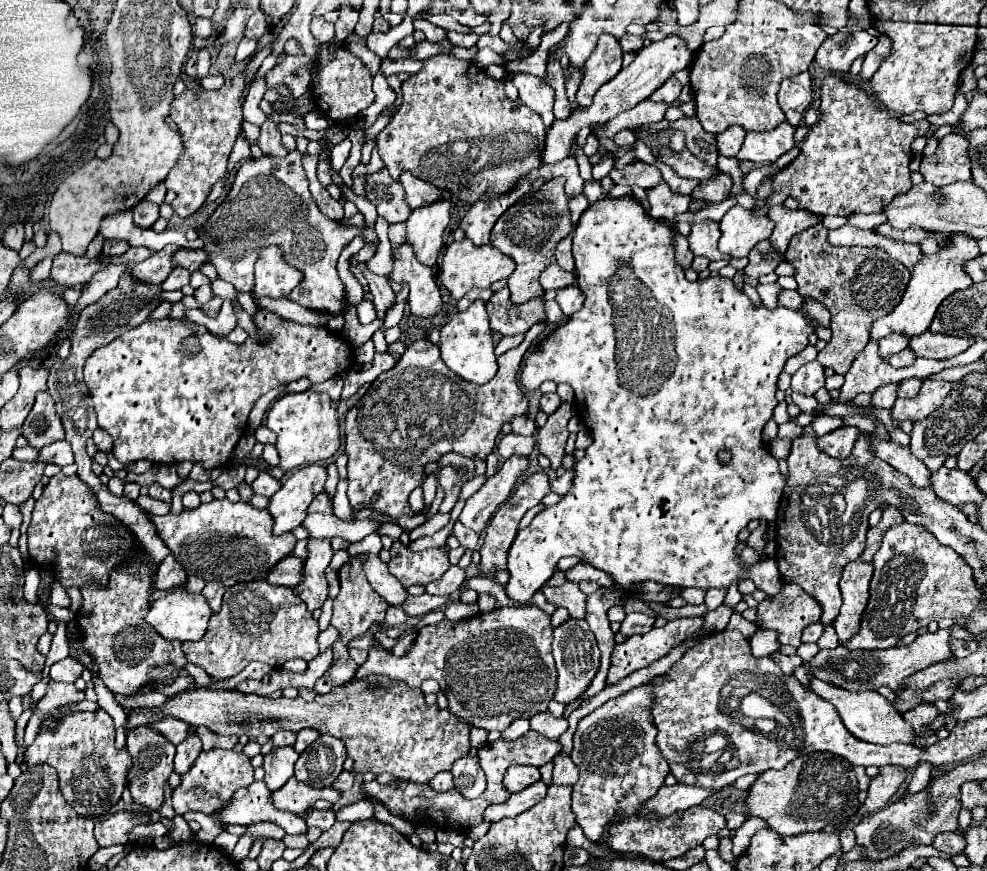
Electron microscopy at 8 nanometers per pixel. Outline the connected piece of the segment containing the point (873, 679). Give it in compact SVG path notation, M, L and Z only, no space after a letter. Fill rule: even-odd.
M939 630L935 634L927 632L927 634L919 636L913 644L903 646L903 648L895 646L895 648L887 648L887 650L849 650L845 646L837 646L835 650L819 650L809 662L803 662L799 668L795 668L793 676L803 686L809 686L809 676L813 676L813 678L829 682L833 686L851 690L851 692L877 690L879 686L889 686L891 690L897 690L907 676L919 672L935 662L947 660L951 656L949 638L951 638L949 630Z

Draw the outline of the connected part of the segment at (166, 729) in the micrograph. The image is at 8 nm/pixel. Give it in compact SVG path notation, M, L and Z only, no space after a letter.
M167 716L167 718L163 718L163 720L155 722L155 724L151 724L151 728L157 730L157 732L161 732L175 746L179 742L183 742L183 738L187 738L191 734L191 726L187 726L187 722L179 722L177 718L171 718L171 716Z

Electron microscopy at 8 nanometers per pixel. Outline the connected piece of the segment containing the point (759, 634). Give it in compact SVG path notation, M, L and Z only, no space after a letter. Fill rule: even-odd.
M759 628L751 638L749 638L749 644L751 644L751 652L753 656L761 658L761 656L771 656L773 652L779 650L779 640L777 640L777 634L773 630L763 630Z

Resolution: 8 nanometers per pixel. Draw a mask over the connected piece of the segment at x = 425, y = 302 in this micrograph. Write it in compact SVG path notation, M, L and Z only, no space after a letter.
M403 244L397 252L393 252L393 272L389 274L395 282L409 284L409 308L415 316L433 318L443 302L439 286L433 280L433 270L423 266L409 244Z

